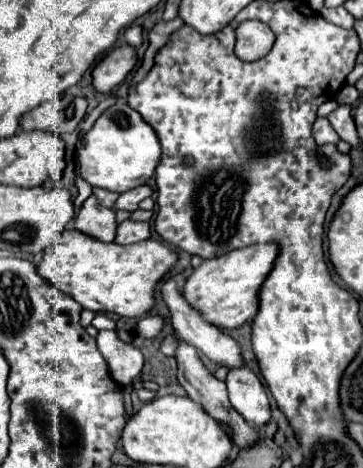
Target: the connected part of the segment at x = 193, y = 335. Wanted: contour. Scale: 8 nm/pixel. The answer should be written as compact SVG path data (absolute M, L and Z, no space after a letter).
M177 273L177 275L171 275L163 285L161 285L161 295L163 295L163 301L167 303L169 311L171 311L171 325L177 333L177 337L181 337L183 341L187 341L189 345L193 345L197 351L205 353L211 361L219 363L219 365L227 365L229 369L233 367L241 367L245 361L241 357L241 349L239 349L239 343L235 339L231 339L223 329L219 327L213 327L209 323L203 321L203 317L183 299L183 285L185 285L185 273Z

